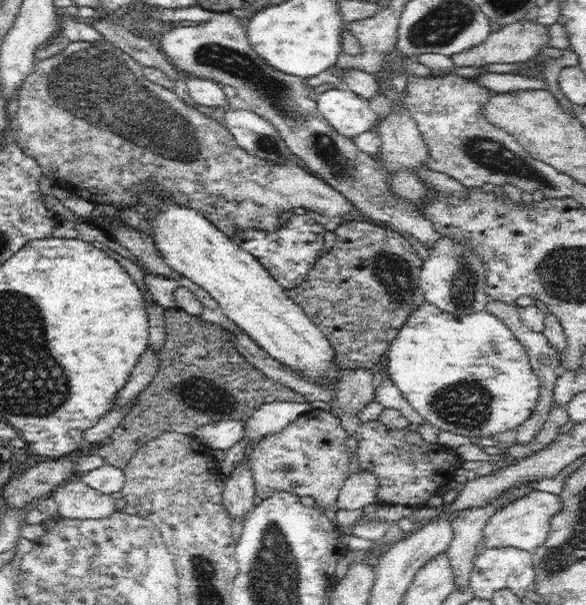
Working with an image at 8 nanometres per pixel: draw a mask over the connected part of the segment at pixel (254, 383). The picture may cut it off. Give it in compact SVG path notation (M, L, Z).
M174 306L165 309L166 338L160 347L159 371L136 398L136 404L124 416L122 424L110 436L112 450L102 452L106 464L124 471L132 456L144 444L162 433L192 435L206 424L238 419L245 424L249 416L263 404L274 401L304 402L307 397L288 385L268 378L250 364L231 341L228 329L202 320Z

